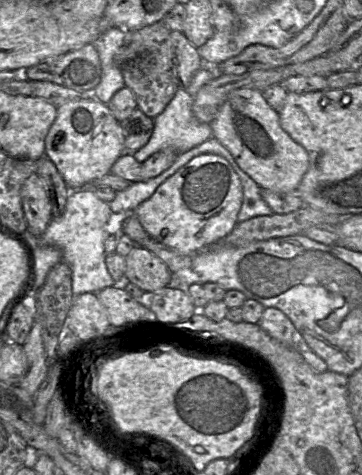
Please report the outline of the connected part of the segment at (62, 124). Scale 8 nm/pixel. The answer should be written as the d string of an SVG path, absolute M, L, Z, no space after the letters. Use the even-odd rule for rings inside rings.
M92 96L57 106L57 116L45 139L45 156L56 166L70 190L87 188L95 180L110 173L116 160L124 153L121 123L115 119L107 104Z

